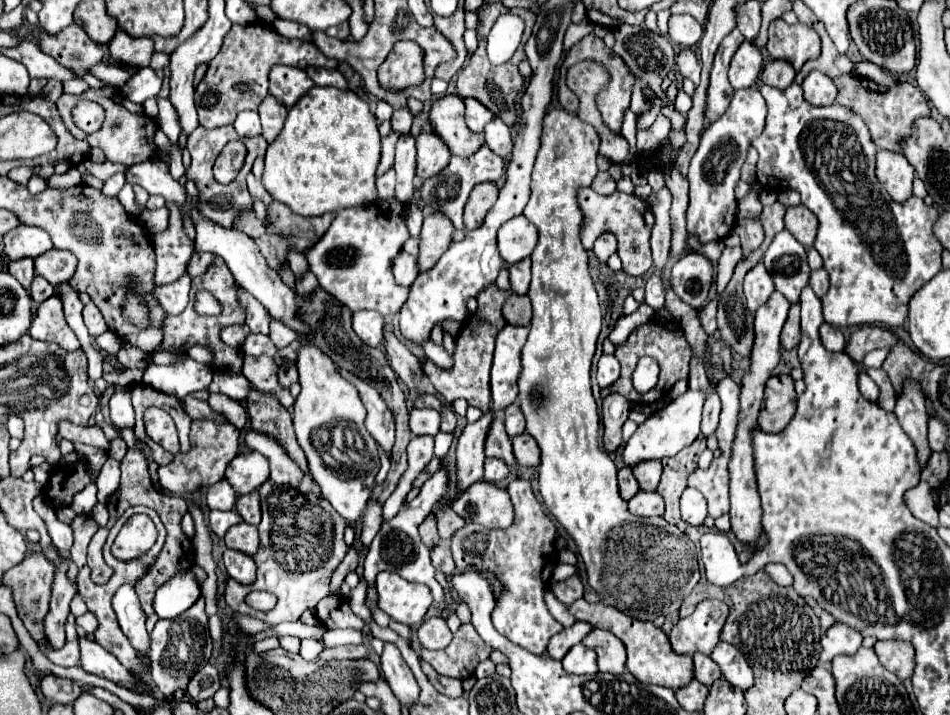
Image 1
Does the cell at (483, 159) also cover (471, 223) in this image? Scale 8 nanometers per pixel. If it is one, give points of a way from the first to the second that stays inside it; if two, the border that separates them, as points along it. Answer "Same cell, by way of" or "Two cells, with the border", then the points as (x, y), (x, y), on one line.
Two cells, with the border (465, 229), (463, 211), (474, 186), (481, 185), (484, 182), (500, 184)

